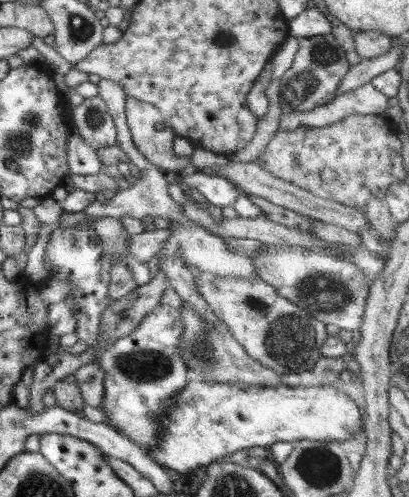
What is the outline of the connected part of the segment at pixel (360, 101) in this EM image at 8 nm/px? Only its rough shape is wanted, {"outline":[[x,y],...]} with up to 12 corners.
{"outline":[[371,82],[311,111],[283,114],[279,131],[321,128],[355,113],[381,115],[388,97]]}

